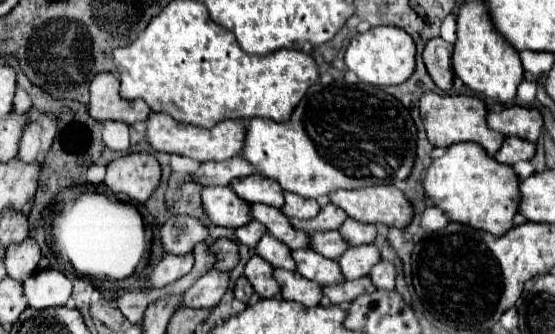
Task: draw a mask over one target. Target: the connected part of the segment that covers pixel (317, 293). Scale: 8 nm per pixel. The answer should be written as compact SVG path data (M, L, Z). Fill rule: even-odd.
M274 270L274 278L280 284L280 294L284 300L294 300L304 306L316 306L322 298L320 284L314 284L304 276L298 276L298 272Z

